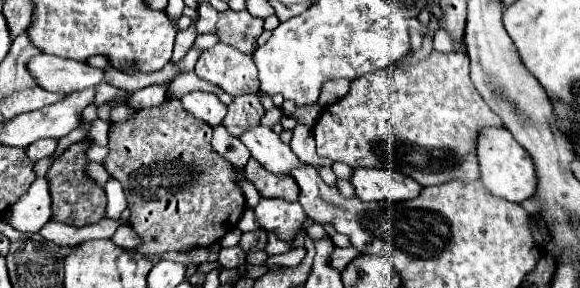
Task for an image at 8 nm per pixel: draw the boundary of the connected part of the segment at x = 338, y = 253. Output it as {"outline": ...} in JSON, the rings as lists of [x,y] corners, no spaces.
{"outline":[[[336,247],[334,253],[332,253],[332,257],[330,257],[330,263],[332,263],[332,267],[336,267],[338,271],[342,271],[342,269],[344,269],[350,261],[354,261],[356,257],[360,257],[360,253],[358,253],[354,247],[348,247],[348,249]]]}

